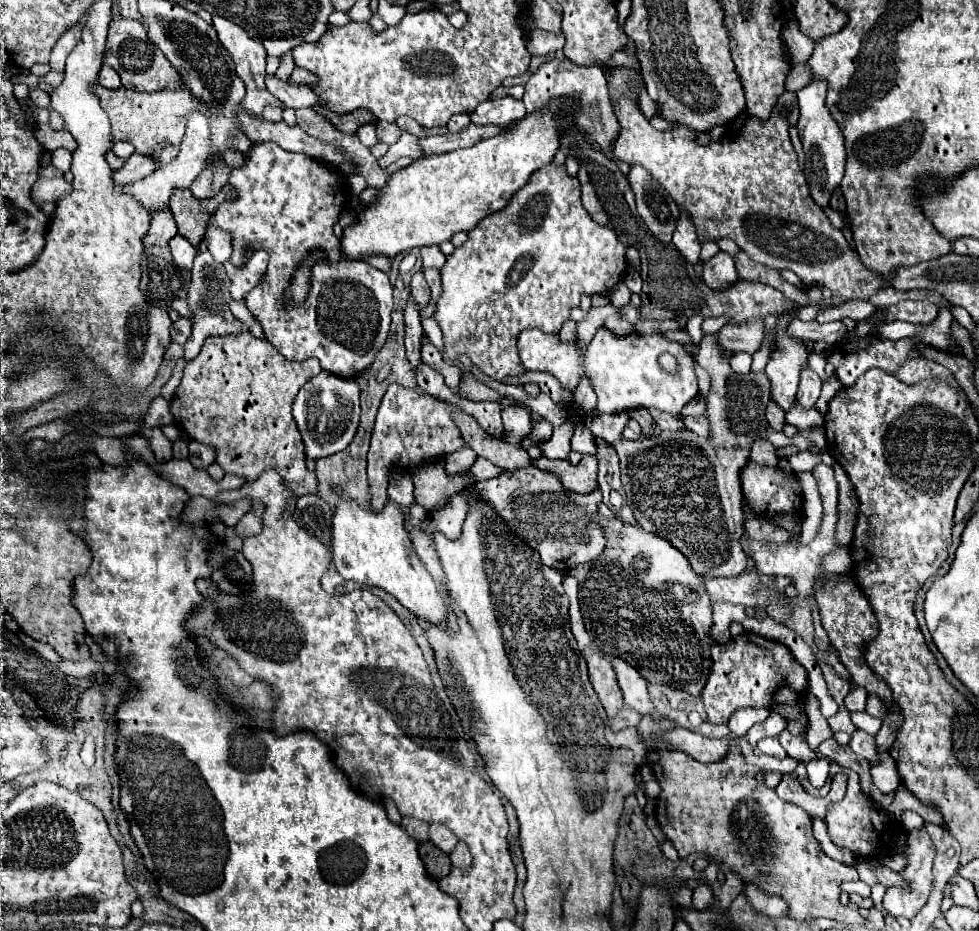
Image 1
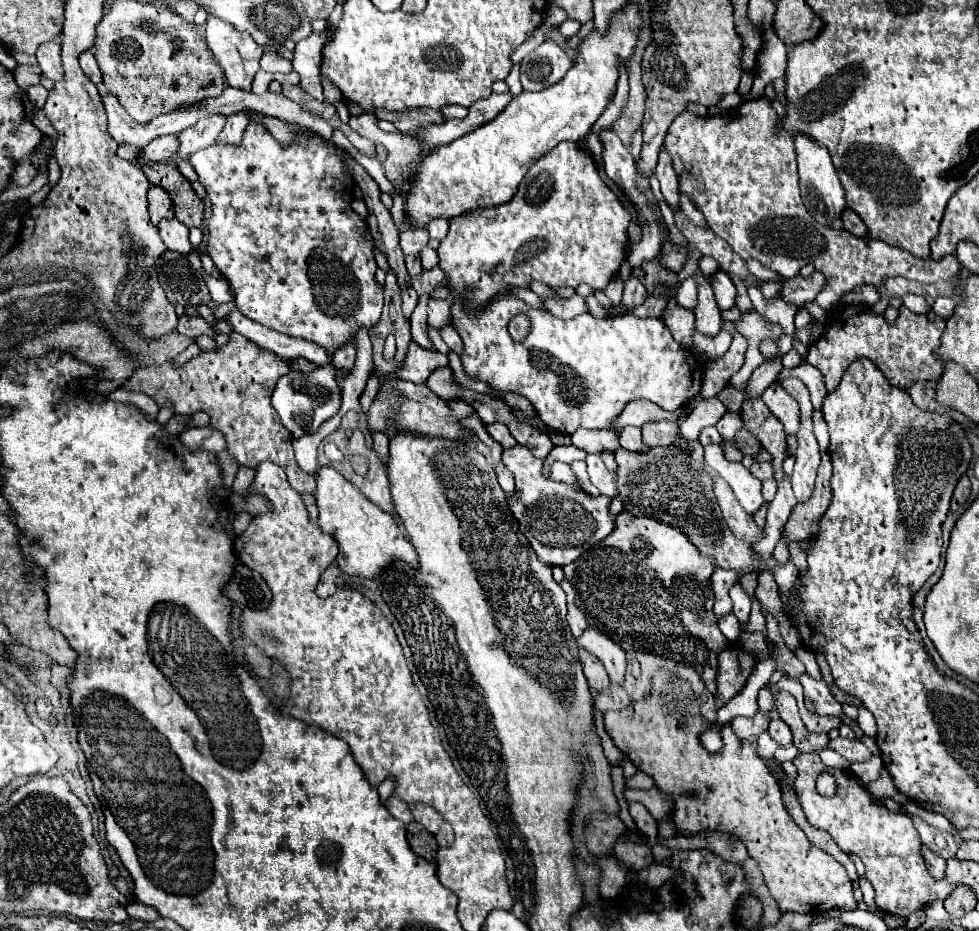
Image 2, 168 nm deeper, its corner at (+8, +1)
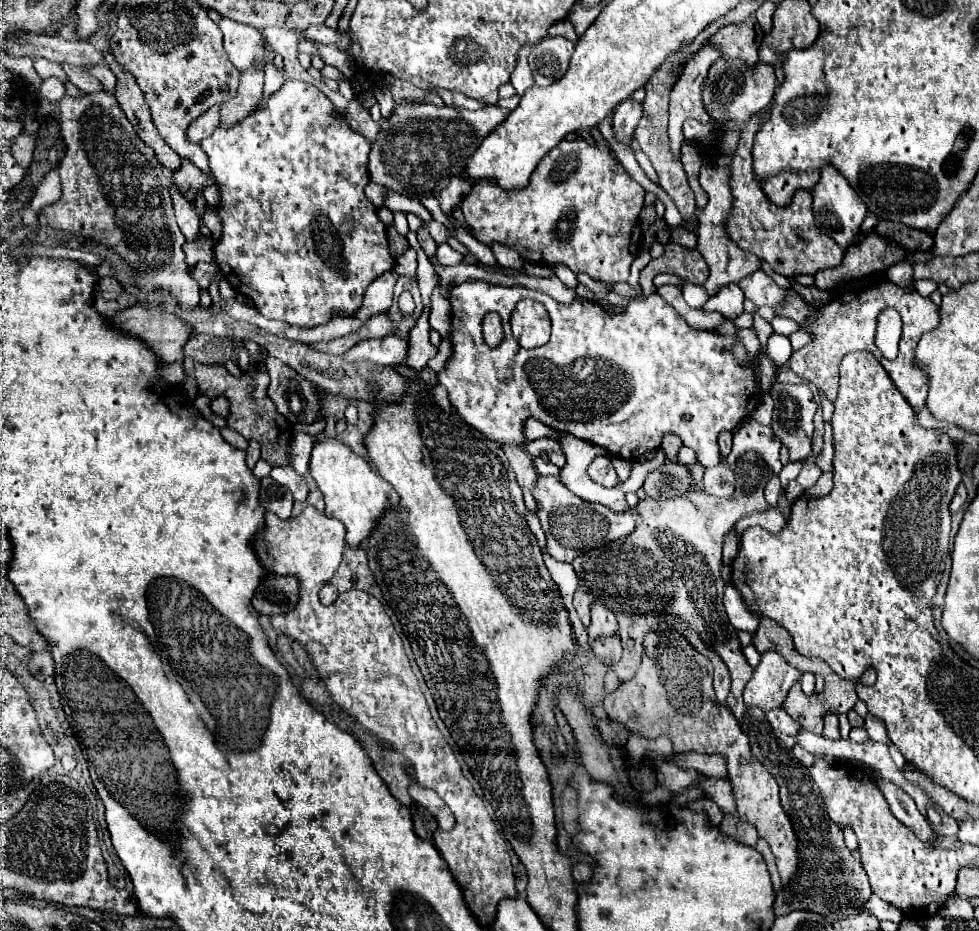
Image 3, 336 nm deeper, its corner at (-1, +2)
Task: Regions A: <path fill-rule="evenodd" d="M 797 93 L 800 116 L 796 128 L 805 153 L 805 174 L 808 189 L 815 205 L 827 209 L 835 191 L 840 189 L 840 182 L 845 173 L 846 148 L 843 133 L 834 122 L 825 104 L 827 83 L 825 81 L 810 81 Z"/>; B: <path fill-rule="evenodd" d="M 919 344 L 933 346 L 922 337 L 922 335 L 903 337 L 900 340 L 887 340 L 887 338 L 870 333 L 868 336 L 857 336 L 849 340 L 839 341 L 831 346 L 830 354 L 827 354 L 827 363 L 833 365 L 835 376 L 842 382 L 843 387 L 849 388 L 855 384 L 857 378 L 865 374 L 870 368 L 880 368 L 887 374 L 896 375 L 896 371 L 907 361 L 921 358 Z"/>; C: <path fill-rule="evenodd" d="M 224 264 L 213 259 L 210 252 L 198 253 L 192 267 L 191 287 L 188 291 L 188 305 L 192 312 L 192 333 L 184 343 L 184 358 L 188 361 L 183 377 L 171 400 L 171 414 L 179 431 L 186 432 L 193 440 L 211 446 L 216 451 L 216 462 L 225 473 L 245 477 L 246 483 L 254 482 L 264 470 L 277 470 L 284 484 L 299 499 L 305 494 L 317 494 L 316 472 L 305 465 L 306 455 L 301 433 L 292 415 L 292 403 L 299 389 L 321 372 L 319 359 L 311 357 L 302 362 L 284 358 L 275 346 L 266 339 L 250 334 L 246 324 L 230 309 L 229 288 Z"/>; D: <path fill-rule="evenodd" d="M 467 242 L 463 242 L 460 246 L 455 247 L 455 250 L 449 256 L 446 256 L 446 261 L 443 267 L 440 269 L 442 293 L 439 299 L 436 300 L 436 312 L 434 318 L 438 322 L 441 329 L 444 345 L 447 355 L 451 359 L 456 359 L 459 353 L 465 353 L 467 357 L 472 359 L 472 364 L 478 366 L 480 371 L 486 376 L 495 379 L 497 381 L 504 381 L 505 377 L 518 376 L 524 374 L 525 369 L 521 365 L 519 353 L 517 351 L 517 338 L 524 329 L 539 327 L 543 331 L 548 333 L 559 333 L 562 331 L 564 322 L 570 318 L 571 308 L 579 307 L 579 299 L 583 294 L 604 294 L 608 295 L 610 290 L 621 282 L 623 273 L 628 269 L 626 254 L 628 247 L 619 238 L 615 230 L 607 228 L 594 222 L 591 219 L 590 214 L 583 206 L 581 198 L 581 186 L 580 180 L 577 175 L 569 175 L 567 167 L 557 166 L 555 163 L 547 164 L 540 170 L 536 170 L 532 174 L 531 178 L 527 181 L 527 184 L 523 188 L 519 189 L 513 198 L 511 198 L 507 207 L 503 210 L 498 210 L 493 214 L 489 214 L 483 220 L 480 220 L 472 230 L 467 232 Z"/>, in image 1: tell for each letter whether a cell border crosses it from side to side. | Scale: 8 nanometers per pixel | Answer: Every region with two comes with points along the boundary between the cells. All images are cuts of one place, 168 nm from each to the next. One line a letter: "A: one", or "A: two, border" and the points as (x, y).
A: one
B: one
C: two, border (249, 333), (209, 335), (204, 340), (199, 353), (192, 359), (187, 360)
D: one

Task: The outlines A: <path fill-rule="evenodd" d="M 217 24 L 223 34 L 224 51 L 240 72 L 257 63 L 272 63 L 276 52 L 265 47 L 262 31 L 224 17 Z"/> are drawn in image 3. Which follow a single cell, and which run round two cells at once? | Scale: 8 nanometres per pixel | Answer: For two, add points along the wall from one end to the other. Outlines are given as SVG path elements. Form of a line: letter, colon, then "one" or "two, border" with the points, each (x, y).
A: one

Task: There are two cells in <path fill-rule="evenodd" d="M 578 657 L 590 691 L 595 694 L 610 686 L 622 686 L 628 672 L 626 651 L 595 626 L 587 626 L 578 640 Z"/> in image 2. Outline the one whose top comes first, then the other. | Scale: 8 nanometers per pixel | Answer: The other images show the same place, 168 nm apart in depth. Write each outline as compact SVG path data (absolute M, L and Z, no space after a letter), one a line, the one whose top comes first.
M587 626L582 637L579 637L578 646L585 648L588 653L595 655L602 661L607 672L610 686L622 686L628 672L626 651L616 645L610 637L601 633L595 626Z
M580 647L578 648L578 657L591 692L595 691L595 694L598 694L610 687L607 672L605 672L605 667L598 657Z

